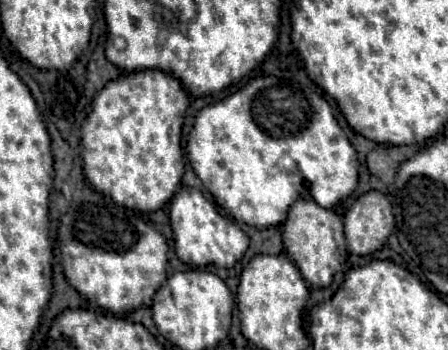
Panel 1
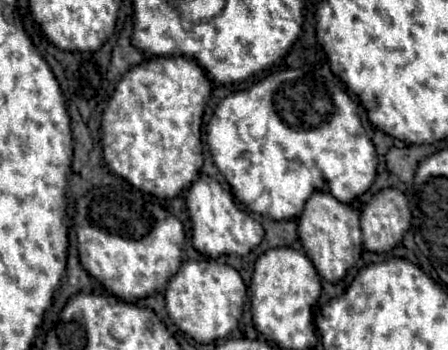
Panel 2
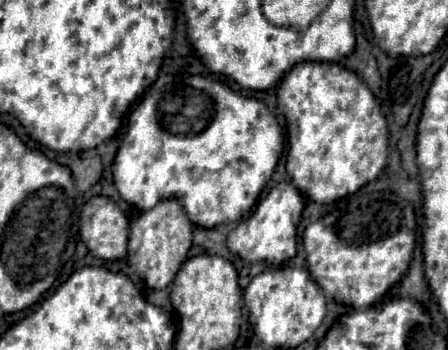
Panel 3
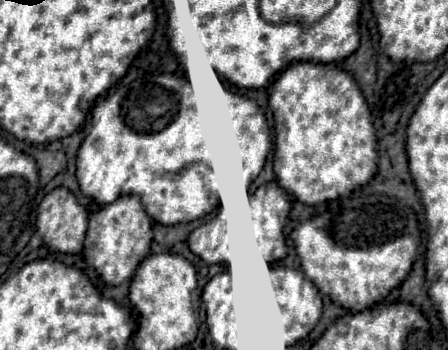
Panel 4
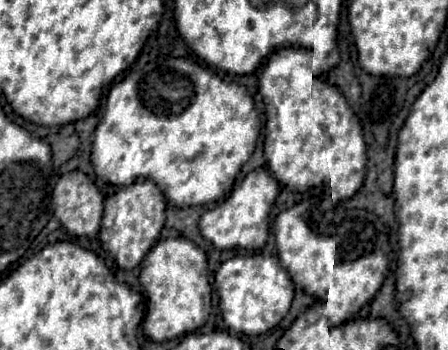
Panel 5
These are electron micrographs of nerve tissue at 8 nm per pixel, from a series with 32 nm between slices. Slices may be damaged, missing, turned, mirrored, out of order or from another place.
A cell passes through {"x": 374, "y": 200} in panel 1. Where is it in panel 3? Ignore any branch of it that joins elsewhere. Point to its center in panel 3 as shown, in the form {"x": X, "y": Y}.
{"x": 103, "y": 229}

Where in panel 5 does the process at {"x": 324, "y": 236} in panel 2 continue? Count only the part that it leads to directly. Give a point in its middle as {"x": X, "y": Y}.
{"x": 132, "y": 218}

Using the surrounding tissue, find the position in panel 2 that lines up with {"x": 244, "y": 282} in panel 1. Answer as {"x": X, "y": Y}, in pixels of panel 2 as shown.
{"x": 258, "y": 275}

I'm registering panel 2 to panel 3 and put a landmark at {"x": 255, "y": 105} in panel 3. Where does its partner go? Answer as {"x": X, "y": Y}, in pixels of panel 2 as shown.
{"x": 233, "y": 97}

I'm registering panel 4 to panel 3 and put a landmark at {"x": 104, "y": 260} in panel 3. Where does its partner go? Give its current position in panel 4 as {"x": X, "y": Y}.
{"x": 58, "y": 254}

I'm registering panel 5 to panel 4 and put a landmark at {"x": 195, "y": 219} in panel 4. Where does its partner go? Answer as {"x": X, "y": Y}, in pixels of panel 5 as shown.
{"x": 208, "y": 204}

